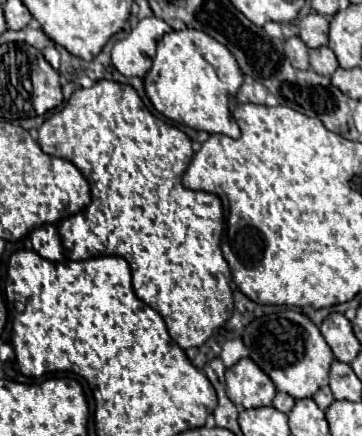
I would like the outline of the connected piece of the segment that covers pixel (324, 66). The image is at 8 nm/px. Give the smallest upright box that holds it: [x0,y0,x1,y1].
[309,46,339,76]

